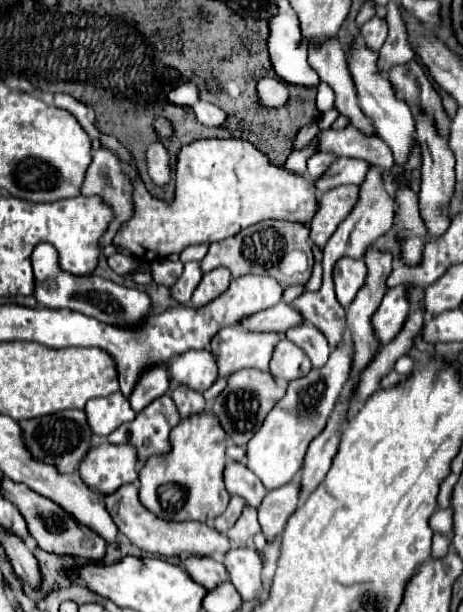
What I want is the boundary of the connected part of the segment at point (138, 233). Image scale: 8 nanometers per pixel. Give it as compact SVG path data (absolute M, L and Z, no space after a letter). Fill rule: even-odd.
M199 139L185 145L177 155L177 189L173 201L161 201L149 195L135 167L123 159L121 169L131 177L131 185L135 185L135 217L119 229L113 245L129 249L141 261L165 259L197 243L209 245L223 241L265 219L307 223L317 209L311 181L271 165L261 151L241 139Z

